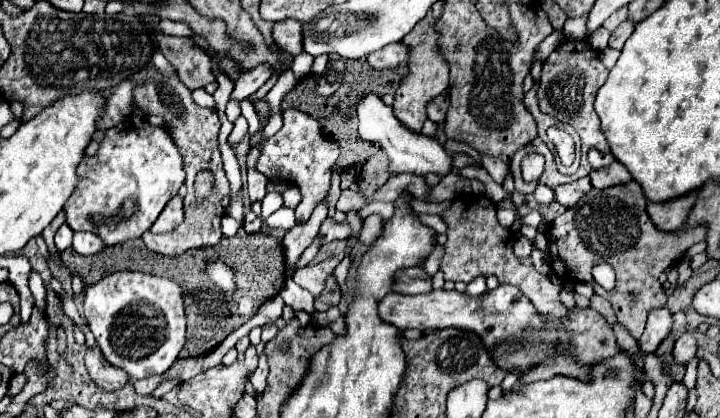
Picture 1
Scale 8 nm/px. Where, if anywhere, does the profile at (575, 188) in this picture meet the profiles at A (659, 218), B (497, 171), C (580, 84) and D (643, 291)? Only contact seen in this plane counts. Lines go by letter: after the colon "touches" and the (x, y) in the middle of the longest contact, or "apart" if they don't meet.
A: apart
B: apart
C: touches (570, 182)
D: touches (580, 198)

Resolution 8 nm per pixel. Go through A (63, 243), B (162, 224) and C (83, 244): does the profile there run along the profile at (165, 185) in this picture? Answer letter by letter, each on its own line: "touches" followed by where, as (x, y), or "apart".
A: touches (69, 227)
B: touches (162, 211)
C: touches (95, 234)

